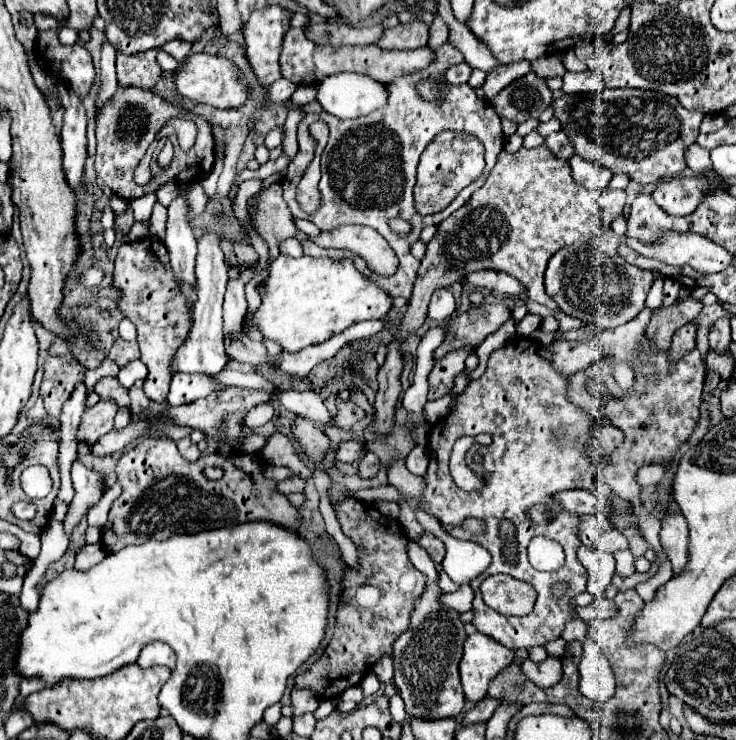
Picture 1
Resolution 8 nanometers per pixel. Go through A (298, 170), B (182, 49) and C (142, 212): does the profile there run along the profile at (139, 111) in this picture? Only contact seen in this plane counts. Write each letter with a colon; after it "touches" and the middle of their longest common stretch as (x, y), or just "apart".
A: apart
B: apart
C: touches (139, 197)

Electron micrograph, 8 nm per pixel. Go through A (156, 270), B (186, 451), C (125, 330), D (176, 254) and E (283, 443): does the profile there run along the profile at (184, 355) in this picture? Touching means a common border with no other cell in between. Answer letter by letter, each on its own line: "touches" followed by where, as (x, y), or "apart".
A: touches (182, 342)
B: apart
C: apart
D: touches (195, 276)
E: apart

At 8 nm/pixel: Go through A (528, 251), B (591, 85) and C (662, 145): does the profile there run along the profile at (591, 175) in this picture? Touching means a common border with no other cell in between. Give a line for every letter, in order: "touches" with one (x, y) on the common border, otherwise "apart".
A: touches (580, 184)
B: apart
C: touches (594, 163)

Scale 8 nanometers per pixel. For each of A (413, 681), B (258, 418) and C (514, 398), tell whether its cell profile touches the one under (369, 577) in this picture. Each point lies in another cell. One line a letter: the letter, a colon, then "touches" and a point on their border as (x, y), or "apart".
A: touches (416, 600)
B: apart
C: touches (402, 529)

